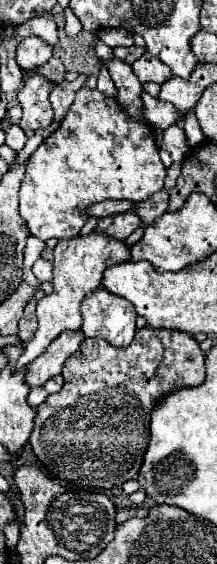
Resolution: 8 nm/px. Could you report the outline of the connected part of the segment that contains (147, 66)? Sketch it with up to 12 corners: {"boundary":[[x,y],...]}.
{"boundary":[[146,52],[132,64],[142,84],[164,84],[170,68]]}

